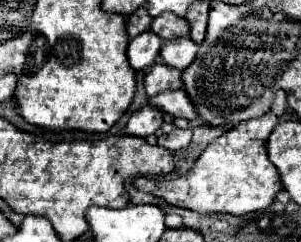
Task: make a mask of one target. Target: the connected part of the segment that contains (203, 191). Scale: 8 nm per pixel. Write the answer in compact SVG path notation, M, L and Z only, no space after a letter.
M283 109L277 113L267 113L231 127L219 139L215 139L199 157L195 167L173 181L159 181L149 177L137 177L135 187L165 199L171 205L185 207L197 213L233 213L243 215L251 211L265 209L283 189L279 173L267 155L267 137L277 127L283 117Z

